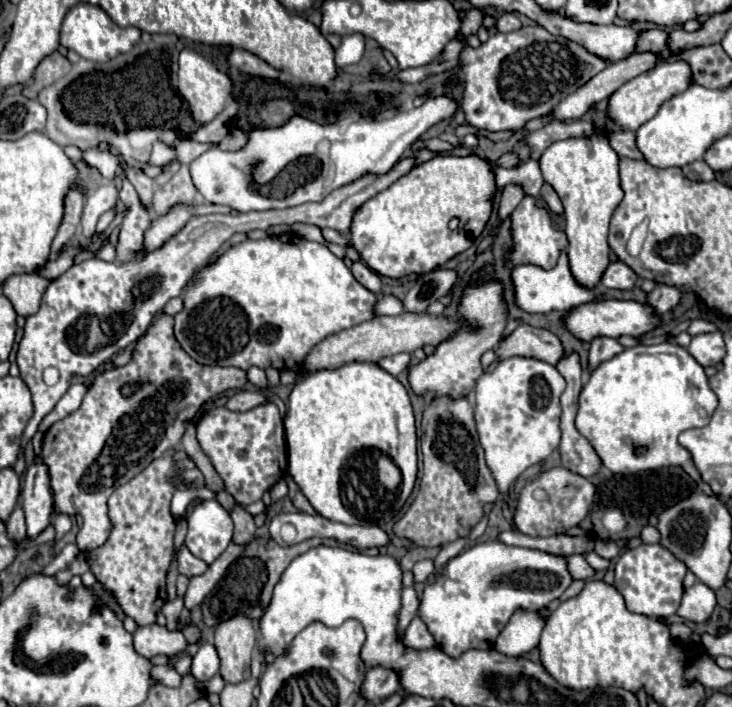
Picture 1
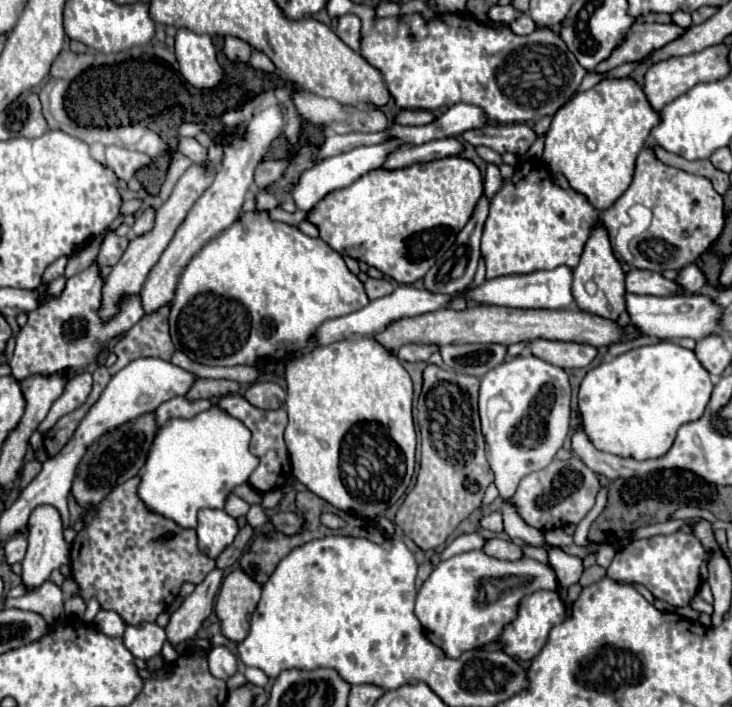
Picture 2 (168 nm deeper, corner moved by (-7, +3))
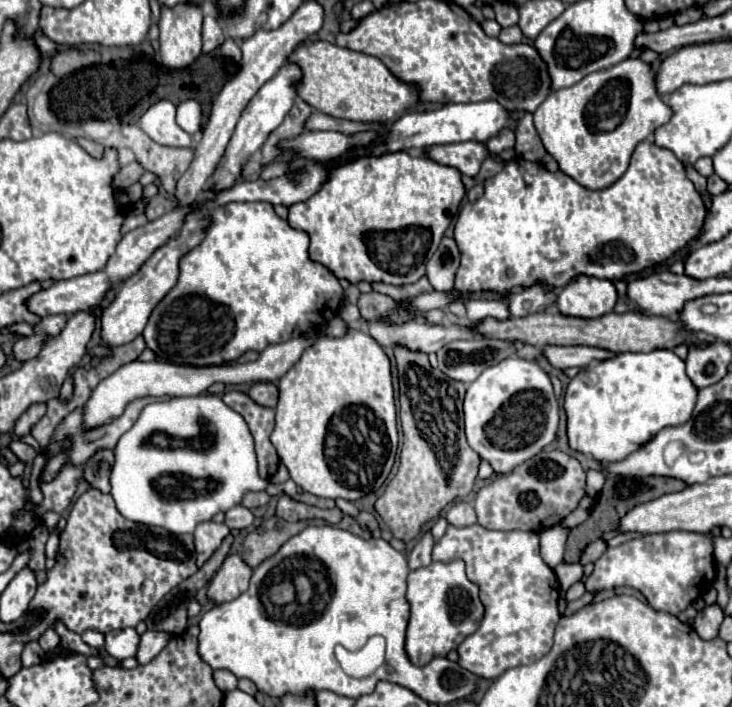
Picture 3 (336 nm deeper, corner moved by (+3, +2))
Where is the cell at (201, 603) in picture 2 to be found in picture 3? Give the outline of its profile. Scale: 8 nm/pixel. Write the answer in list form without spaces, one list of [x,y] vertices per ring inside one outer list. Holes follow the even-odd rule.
[[[147,630],[141,636],[141,642],[139,642],[139,648],[137,648],[137,654],[135,654],[137,664],[139,666],[149,664],[165,648],[165,642],[169,642],[169,638],[171,638],[171,634],[157,634],[157,632]]]

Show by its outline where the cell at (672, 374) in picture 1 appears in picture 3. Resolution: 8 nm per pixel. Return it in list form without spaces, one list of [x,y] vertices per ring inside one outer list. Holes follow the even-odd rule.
[[[673,350],[653,352],[623,352],[611,360],[583,368],[567,386],[563,408],[567,414],[567,438],[571,450],[589,454],[599,462],[621,462],[631,452],[639,450],[665,426],[681,426],[691,418],[697,400],[697,388],[685,374],[683,360]]]

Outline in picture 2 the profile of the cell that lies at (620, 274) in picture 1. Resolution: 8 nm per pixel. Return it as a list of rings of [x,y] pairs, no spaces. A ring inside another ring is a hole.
[[[631,269],[625,273],[625,287],[635,295],[673,295],[679,287],[673,281],[667,281],[661,273]]]

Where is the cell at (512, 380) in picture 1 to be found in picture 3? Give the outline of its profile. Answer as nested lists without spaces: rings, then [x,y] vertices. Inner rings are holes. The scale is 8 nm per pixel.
[[[505,358],[497,366],[487,368],[475,382],[467,386],[467,394],[463,400],[463,422],[465,422],[465,436],[469,446],[483,460],[487,460],[497,474],[507,474],[509,470],[517,468],[521,462],[539,454],[555,438],[559,424],[559,406],[547,372],[537,362],[523,358]]]

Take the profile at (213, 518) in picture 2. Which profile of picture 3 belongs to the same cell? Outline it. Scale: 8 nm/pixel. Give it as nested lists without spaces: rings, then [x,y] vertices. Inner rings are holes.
[[[201,522],[201,526],[195,528],[195,548],[197,548],[197,564],[205,564],[211,554],[221,546],[221,540],[229,534],[229,528],[225,524],[217,522]]]

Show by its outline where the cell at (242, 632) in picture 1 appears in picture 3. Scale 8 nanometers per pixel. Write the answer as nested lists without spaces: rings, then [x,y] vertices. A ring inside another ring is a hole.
[[[229,554],[209,584],[209,598],[213,602],[229,602],[243,594],[249,586],[251,568],[241,554]]]

